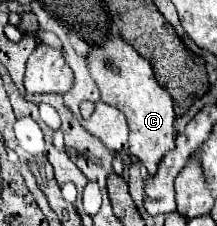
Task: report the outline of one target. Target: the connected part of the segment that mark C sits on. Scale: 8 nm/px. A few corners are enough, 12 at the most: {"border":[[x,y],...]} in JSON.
{"border":[[122,37],[90,45],[102,101],[148,173],[174,149],[170,93]]}

